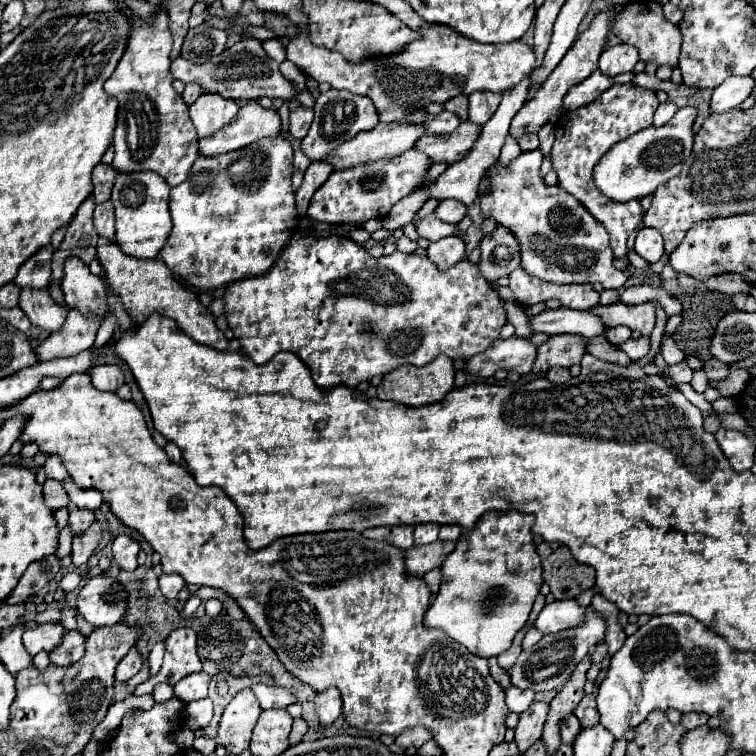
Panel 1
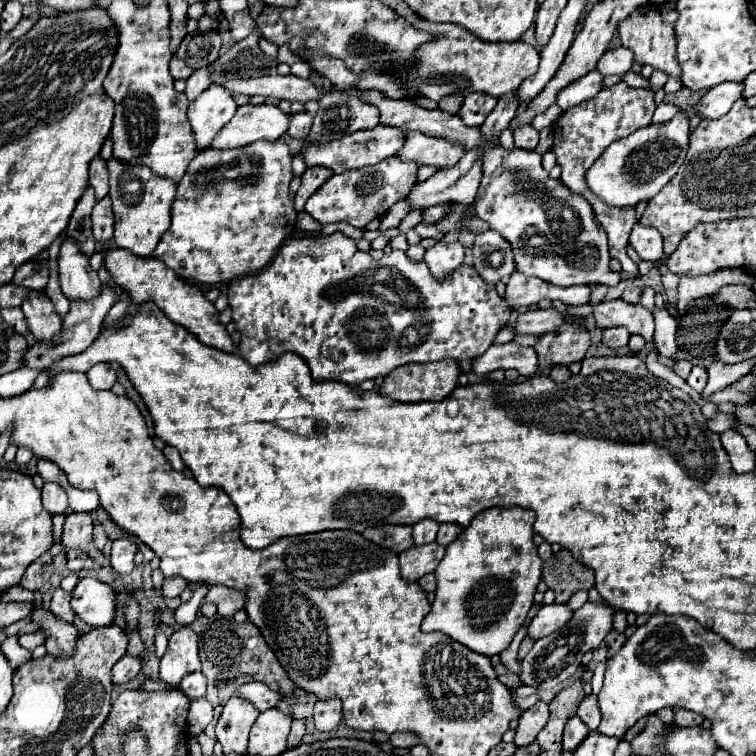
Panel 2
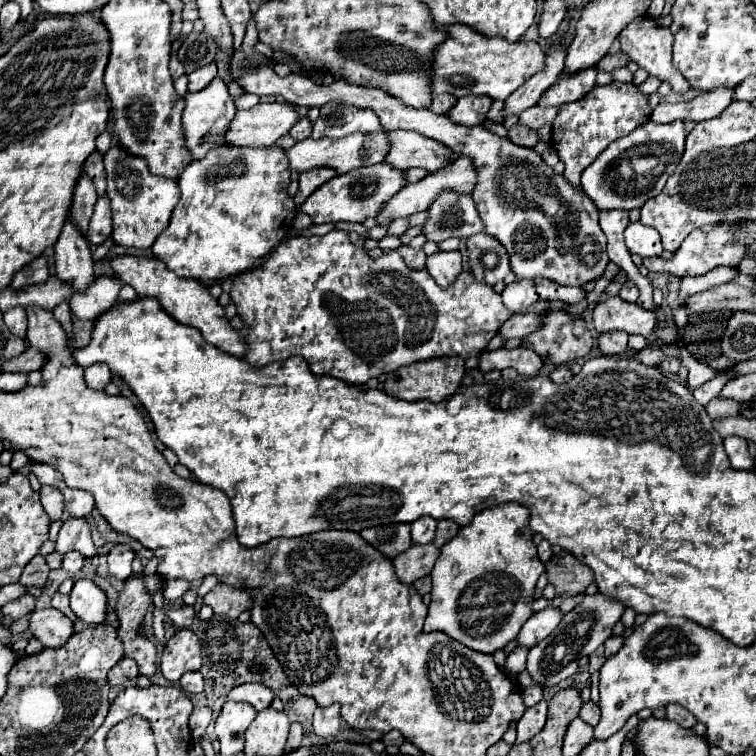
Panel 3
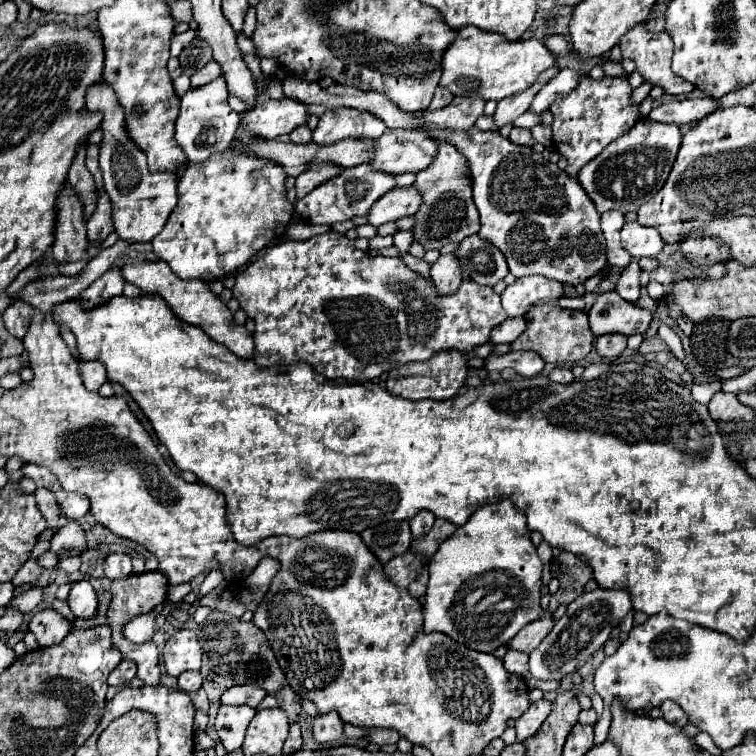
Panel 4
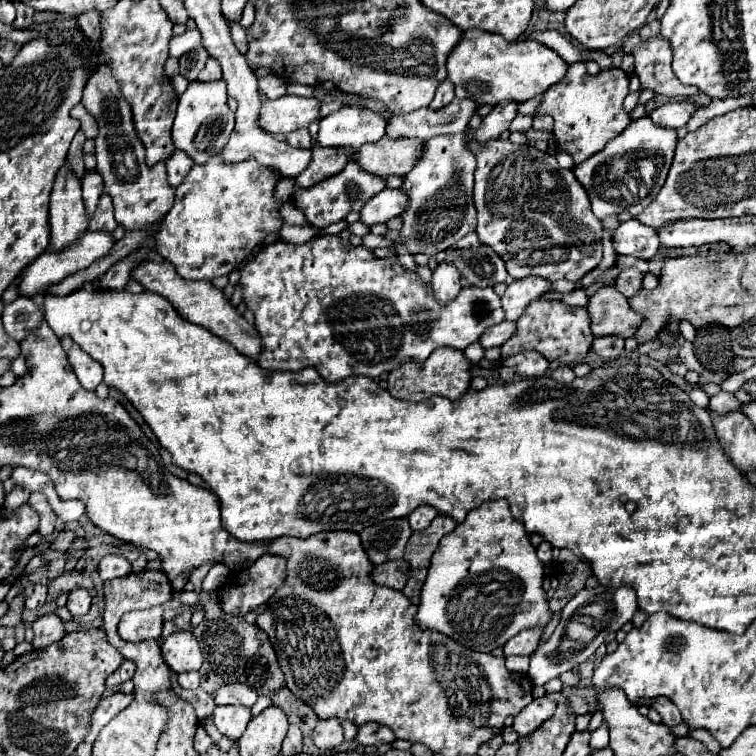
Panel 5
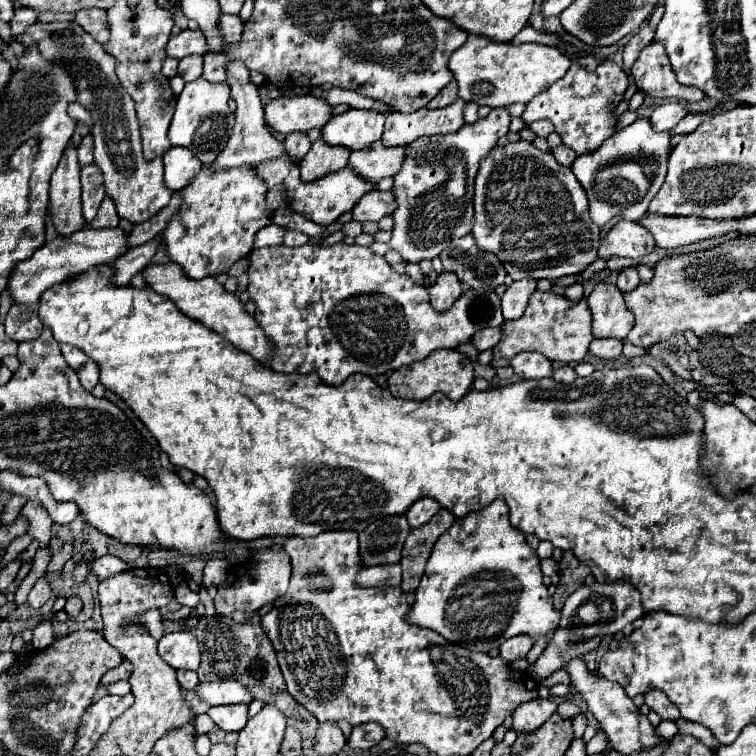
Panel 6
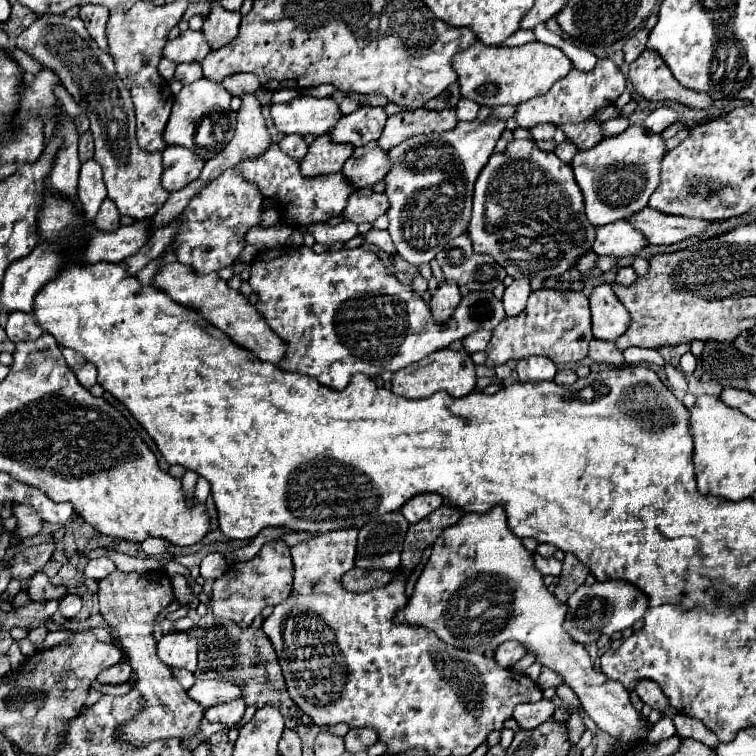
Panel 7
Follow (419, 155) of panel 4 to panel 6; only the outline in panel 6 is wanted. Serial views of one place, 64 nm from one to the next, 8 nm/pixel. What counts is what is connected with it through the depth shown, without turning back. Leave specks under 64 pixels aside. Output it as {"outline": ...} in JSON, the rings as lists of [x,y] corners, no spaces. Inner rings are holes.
{"outline":[[[374,142],[368,148],[354,150],[350,154],[348,166],[362,174],[368,182],[378,182],[386,176],[394,176],[402,166],[402,148],[384,148],[382,142]]]}

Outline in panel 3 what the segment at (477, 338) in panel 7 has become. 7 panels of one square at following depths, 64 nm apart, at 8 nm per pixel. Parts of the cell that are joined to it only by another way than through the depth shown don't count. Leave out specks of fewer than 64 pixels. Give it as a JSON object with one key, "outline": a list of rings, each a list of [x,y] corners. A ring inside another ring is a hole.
{"outline":[[[520,312],[510,316],[498,330],[498,336],[502,336],[504,340],[510,338],[522,338],[528,336],[530,332],[534,332],[540,326],[540,316],[538,314],[528,314],[528,312]]]}

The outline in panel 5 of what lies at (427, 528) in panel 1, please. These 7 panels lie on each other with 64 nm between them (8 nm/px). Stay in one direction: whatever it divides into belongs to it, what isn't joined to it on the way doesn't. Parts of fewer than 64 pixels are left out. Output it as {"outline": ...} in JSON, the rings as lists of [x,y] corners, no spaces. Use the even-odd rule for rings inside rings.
{"outline":[[[418,506],[410,516],[408,516],[408,522],[410,522],[410,528],[414,532],[420,532],[424,530],[426,526],[430,526],[430,522],[436,518],[438,510],[430,508],[430,506]]]}

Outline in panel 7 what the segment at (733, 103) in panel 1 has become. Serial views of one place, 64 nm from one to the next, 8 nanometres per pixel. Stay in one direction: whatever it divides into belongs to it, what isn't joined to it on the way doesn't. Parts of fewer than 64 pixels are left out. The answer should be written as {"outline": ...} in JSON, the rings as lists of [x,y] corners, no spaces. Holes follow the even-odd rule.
{"outline":[[[662,106],[658,110],[654,110],[646,120],[644,120],[644,126],[646,126],[646,132],[648,134],[660,134],[664,128],[668,128],[670,124],[674,124],[678,118],[676,118],[676,112],[668,106]]]}

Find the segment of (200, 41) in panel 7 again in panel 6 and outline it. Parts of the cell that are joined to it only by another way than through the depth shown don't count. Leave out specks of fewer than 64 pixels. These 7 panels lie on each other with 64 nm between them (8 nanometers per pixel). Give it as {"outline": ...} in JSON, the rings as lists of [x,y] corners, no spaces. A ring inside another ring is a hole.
{"outline":[[[182,30],[178,36],[170,38],[170,42],[166,46],[166,54],[176,60],[182,60],[192,54],[204,56],[204,54],[208,54],[206,36],[200,30]]]}

